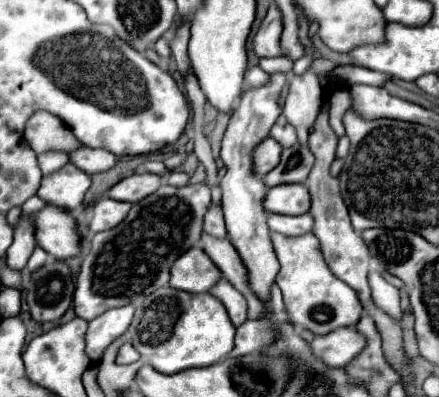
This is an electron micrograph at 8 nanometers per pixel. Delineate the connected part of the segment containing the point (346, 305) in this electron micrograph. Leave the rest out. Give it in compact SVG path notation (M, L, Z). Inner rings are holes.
M273 233L271 241L281 265L281 271L277 275L277 285L283 291L287 323L301 325L313 331L315 335L325 335L337 327L357 325L363 313L363 305L357 293L329 271L321 255L319 239L315 235L309 233L301 237L285 237L285 235Z

